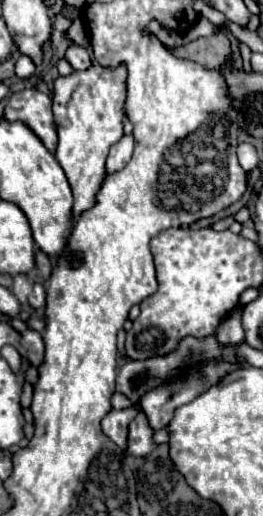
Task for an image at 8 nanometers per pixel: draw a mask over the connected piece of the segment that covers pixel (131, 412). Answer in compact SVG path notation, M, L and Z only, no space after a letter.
M125 408L125 410L111 410L101 426L103 426L103 432L117 444L121 446L123 450L127 450L127 428L129 428L129 422L135 418L139 410L137 408Z

